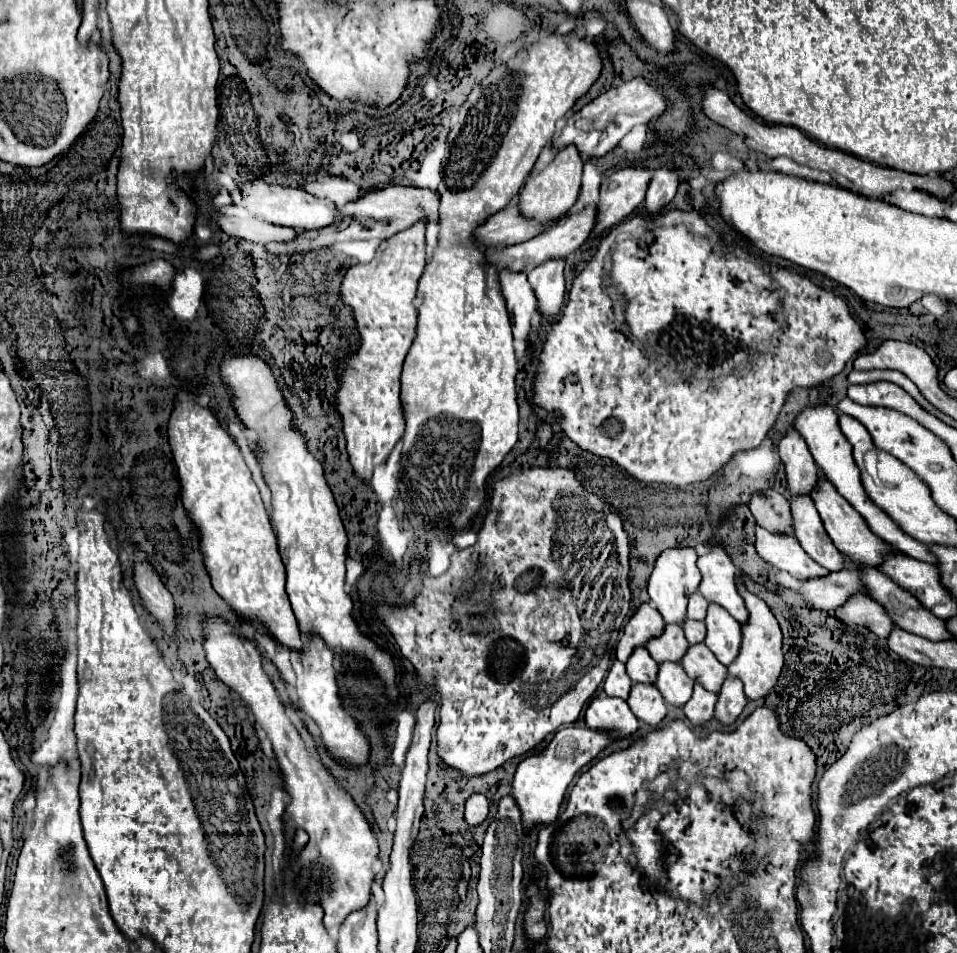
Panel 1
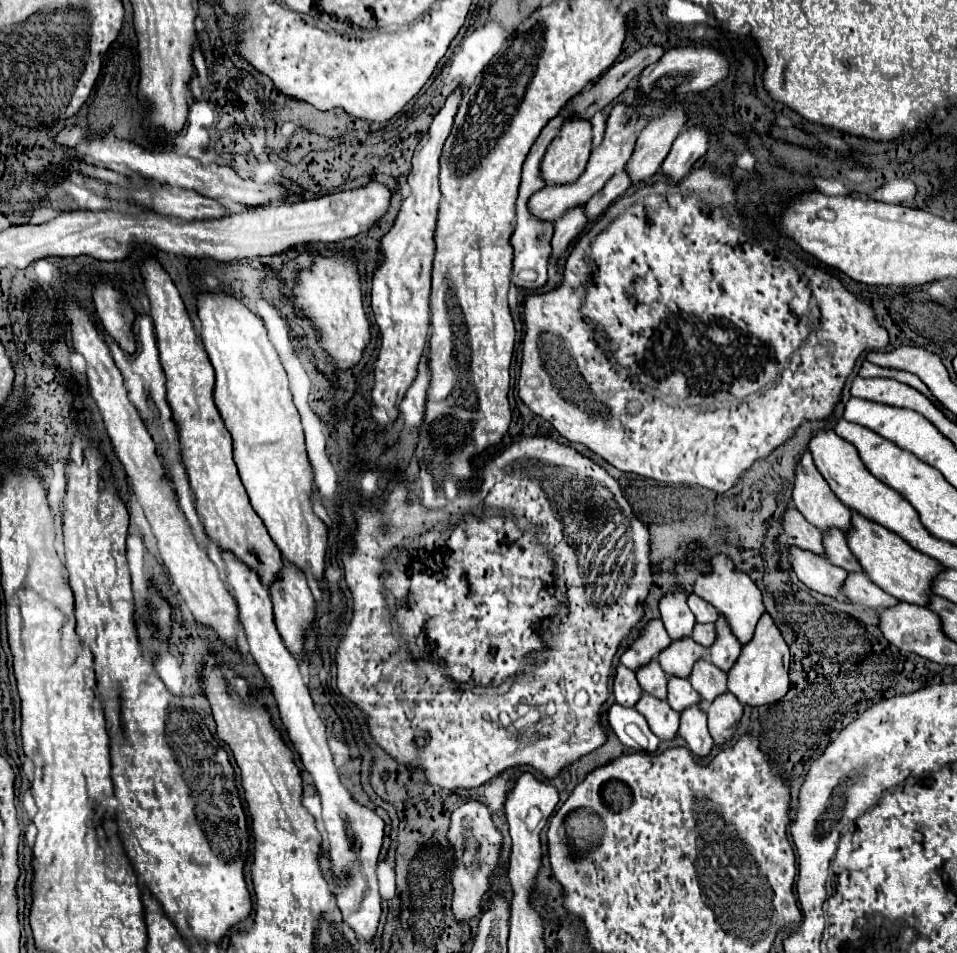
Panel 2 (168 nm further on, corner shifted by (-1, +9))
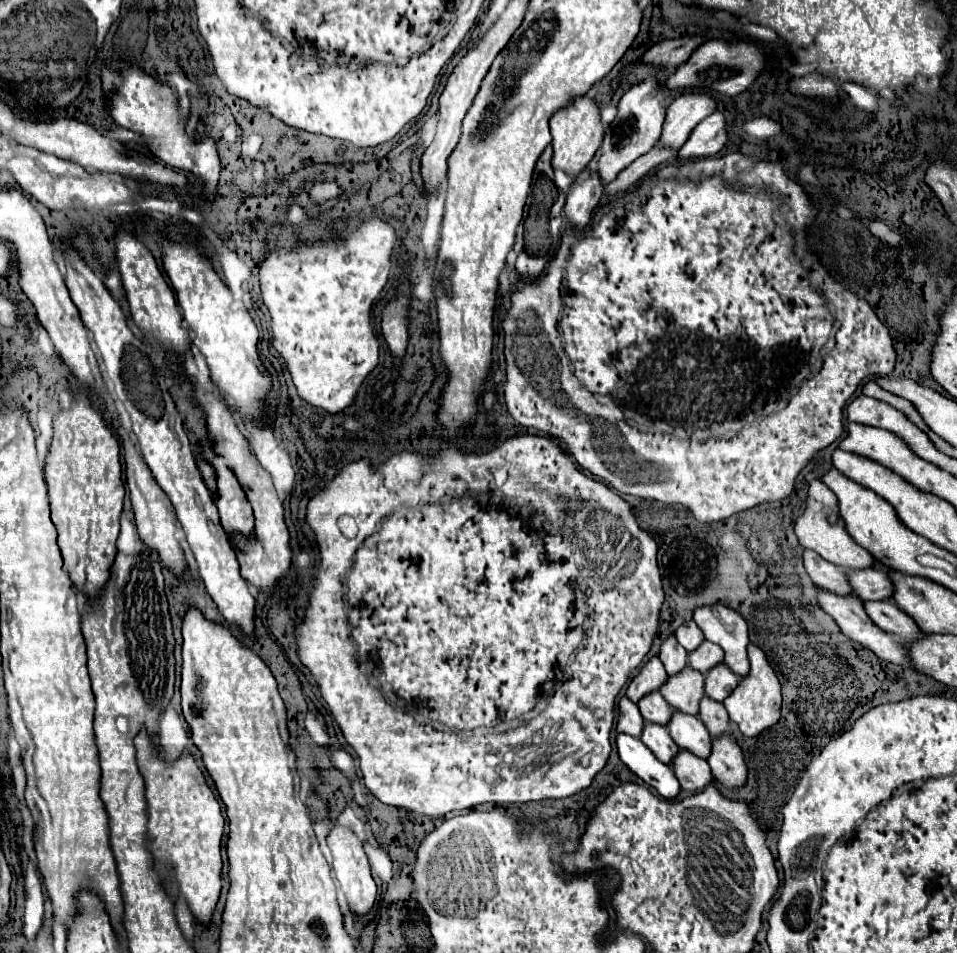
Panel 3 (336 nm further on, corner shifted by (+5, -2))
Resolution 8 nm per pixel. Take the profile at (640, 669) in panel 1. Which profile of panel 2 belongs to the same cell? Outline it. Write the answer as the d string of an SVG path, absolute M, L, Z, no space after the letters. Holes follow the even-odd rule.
M657 660L647 664L645 668L639 668L637 680L639 680L639 686L643 688L643 692L657 696L659 700L667 698L667 674L663 672L663 668L659 668Z

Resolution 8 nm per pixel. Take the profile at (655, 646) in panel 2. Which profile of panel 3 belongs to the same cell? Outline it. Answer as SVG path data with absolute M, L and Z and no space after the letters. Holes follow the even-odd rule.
M655 655L651 657L643 669L633 677L633 681L629 683L625 695L631 699L631 701L639 701L643 695L651 693L651 691L657 691L661 683L665 683L667 679L667 673L665 673L665 667L661 663L661 659Z

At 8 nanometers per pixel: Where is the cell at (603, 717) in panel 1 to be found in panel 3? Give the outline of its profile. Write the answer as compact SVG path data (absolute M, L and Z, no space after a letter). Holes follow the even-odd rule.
M627 733L617 735L617 749L621 761L639 775L647 785L655 787L665 799L673 799L679 793L679 781L673 769L661 763L641 739L631 737Z

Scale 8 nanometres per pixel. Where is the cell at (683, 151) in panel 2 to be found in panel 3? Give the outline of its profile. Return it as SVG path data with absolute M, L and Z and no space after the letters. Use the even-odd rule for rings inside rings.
M713 113L705 117L689 135L685 145L679 149L677 159L699 159L713 157L727 141L725 117L721 113Z

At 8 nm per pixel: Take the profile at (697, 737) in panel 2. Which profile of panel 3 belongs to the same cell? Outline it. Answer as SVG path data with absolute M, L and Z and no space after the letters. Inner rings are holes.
M679 749L679 753L673 757L673 771L679 779L681 789L685 791L699 791L707 787L713 779L707 761L697 759L697 755L687 749Z

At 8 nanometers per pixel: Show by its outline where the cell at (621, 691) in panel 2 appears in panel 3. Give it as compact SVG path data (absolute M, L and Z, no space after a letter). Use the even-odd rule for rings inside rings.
M621 697L617 705L619 717L617 717L617 731L619 733L629 733L633 737L639 737L643 731L643 717L639 713L637 703L629 701L629 697Z

